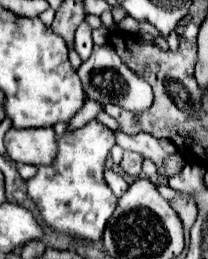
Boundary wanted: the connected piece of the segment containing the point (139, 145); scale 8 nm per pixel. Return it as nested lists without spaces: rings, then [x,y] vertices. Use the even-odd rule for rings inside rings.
[[[114,132],[116,144],[124,150],[132,150],[132,152],[140,152],[146,158],[152,158],[154,164],[158,166],[158,170],[162,172],[162,160],[166,158],[166,152],[160,148],[158,140],[146,132],[138,132],[134,136],[124,134],[124,132]]]

